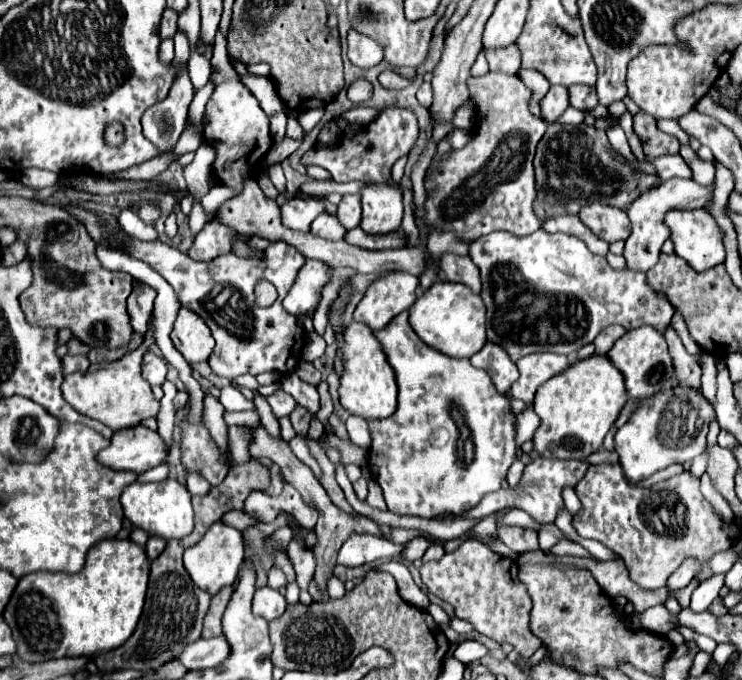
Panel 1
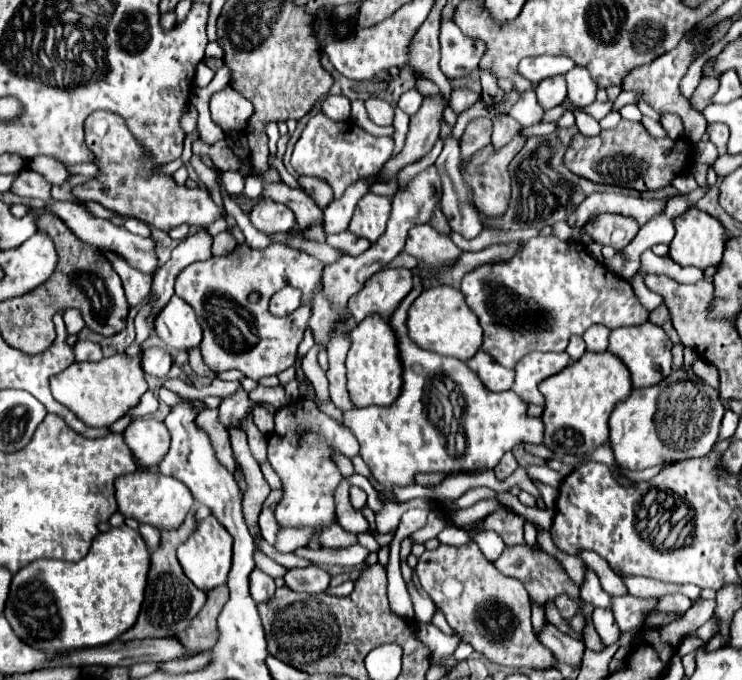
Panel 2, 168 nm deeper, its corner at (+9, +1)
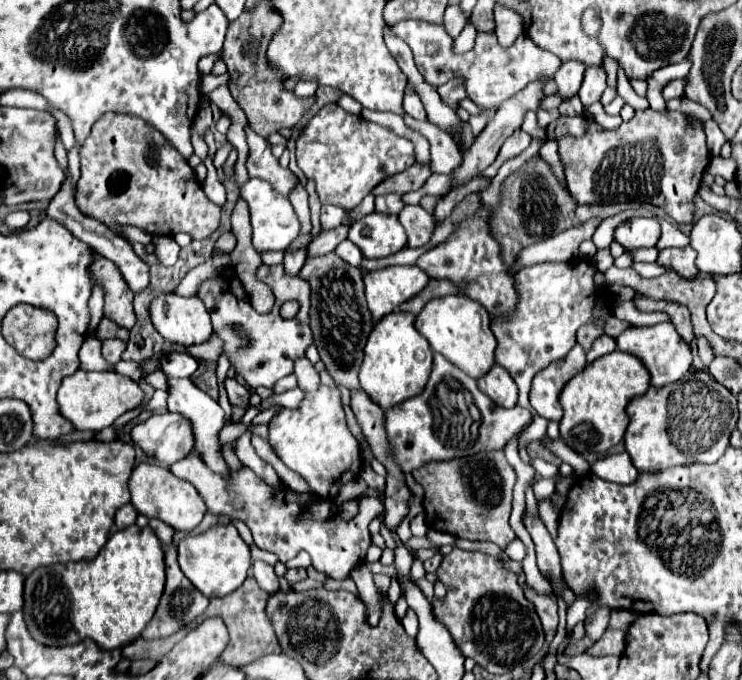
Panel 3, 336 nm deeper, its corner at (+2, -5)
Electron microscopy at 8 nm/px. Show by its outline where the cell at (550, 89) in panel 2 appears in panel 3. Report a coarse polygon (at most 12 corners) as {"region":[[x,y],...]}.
{"region":[[563,62],[555,72],[559,94],[571,98],[579,92],[585,64]]}

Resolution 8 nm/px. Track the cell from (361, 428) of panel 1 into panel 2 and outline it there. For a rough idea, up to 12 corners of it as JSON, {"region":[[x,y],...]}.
{"region":[[312,400],[280,408],[268,462],[284,496],[280,528],[336,522],[332,450],[360,444]]}

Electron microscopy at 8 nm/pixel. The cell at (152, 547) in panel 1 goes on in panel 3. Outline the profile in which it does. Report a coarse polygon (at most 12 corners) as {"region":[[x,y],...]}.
{"region":[[151,518],[149,526],[155,530],[163,546],[171,542],[175,530],[161,520]]}

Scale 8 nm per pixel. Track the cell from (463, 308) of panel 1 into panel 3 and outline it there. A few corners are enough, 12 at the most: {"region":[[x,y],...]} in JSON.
{"region":[[429,300],[415,326],[433,352],[473,378],[495,364],[497,340],[479,302]]}

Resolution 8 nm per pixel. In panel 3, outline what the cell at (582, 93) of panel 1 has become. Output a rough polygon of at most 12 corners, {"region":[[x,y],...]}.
{"region":[[603,66],[587,68],[579,98],[583,106],[599,102],[607,88]]}

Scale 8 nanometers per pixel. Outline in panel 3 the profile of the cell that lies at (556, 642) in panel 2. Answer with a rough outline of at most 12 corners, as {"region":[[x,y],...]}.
{"region":[[529,584],[523,594],[543,622],[547,642],[557,632],[557,596],[539,594]]}

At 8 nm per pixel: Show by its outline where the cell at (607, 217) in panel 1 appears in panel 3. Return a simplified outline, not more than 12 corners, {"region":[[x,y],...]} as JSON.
{"region":[[633,218],[615,228],[625,250],[651,248],[661,236],[657,218]]}

